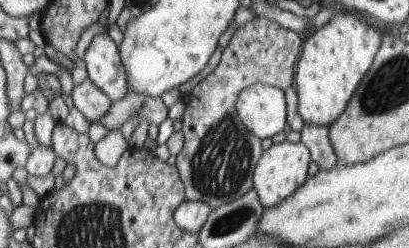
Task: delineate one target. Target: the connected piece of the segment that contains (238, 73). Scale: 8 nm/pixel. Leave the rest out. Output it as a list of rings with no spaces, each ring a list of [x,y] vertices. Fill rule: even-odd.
[[[271,18],[255,19],[233,34],[230,44],[222,51],[220,62],[213,72],[195,85],[189,93],[182,96],[181,100],[185,103],[185,110],[181,117],[184,146],[176,155],[176,167],[185,183],[186,201],[203,201],[212,209],[217,209],[221,205],[243,197],[251,189],[254,171],[261,159],[261,140],[246,129],[239,117],[236,107],[238,97],[243,89],[251,89],[252,85],[259,83],[287,89],[293,81],[299,49],[301,49],[301,39],[297,37],[295,30],[289,31]]]

